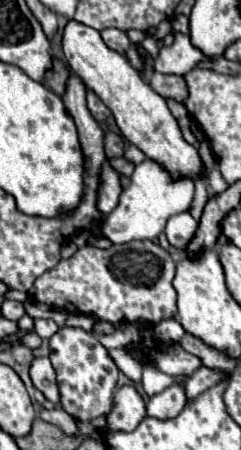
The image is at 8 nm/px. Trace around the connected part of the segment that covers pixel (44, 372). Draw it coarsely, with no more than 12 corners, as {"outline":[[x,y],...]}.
{"outline":[[35,357],[31,381],[49,401],[61,403],[57,371]]}

